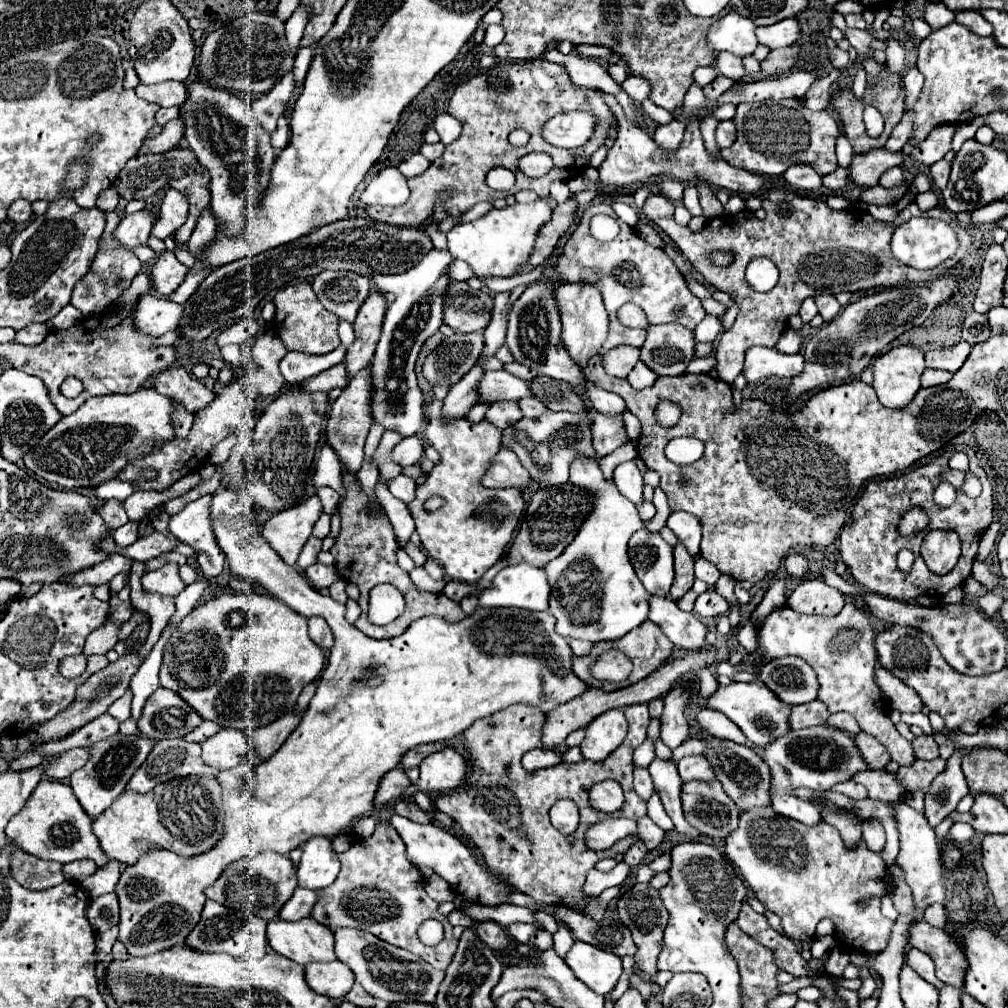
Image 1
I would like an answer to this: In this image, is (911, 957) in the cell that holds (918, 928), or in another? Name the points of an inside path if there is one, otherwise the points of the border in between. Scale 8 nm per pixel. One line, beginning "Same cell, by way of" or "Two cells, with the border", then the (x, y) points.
Two cells, with the border (908, 948), (916, 948), (929, 955), (935, 965), (936, 977), (945, 984)

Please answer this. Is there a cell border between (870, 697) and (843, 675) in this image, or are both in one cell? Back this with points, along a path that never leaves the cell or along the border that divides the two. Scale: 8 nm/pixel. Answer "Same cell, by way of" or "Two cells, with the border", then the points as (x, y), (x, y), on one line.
Same cell, by way of (862, 678)

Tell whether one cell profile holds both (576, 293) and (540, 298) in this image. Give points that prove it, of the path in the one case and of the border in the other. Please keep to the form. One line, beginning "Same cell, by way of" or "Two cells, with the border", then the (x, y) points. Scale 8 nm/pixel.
Two cells, with the border (555, 285), (552, 293), (554, 294), (555, 306), (557, 306), (561, 315), (562, 345), (566, 349), (567, 354), (572, 358), (572, 361), (582, 371)

